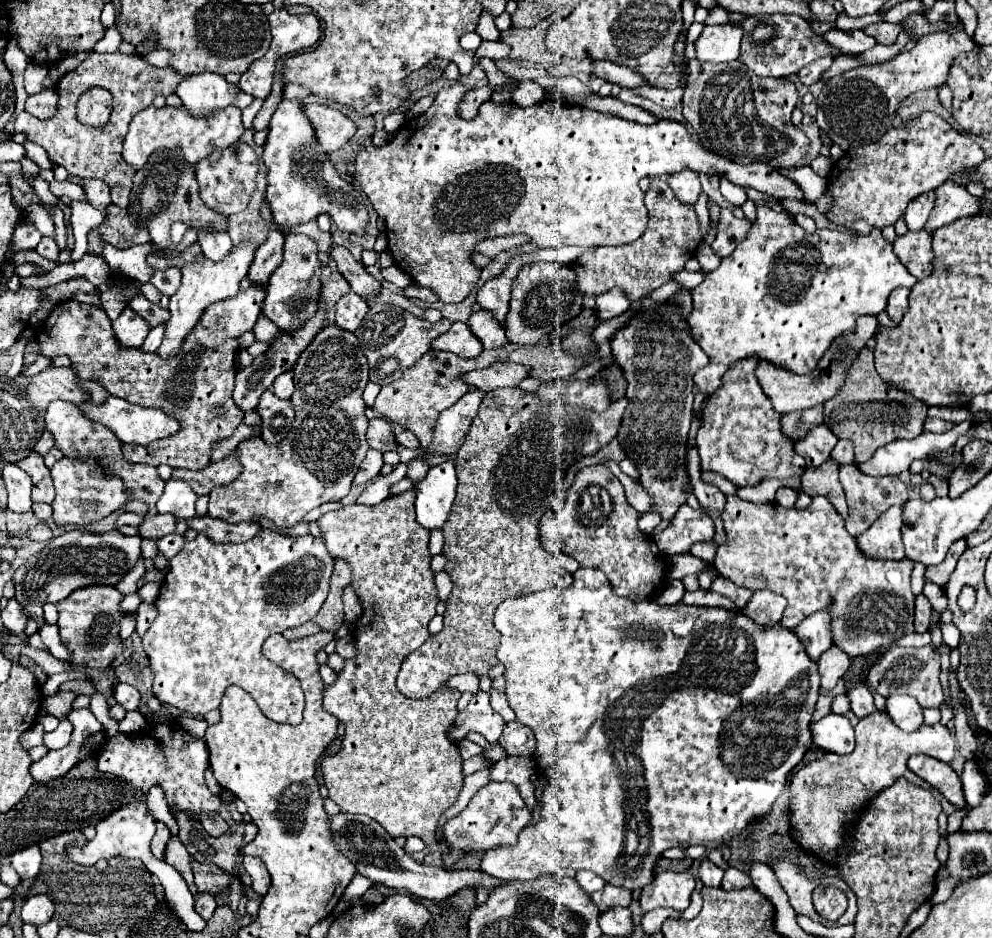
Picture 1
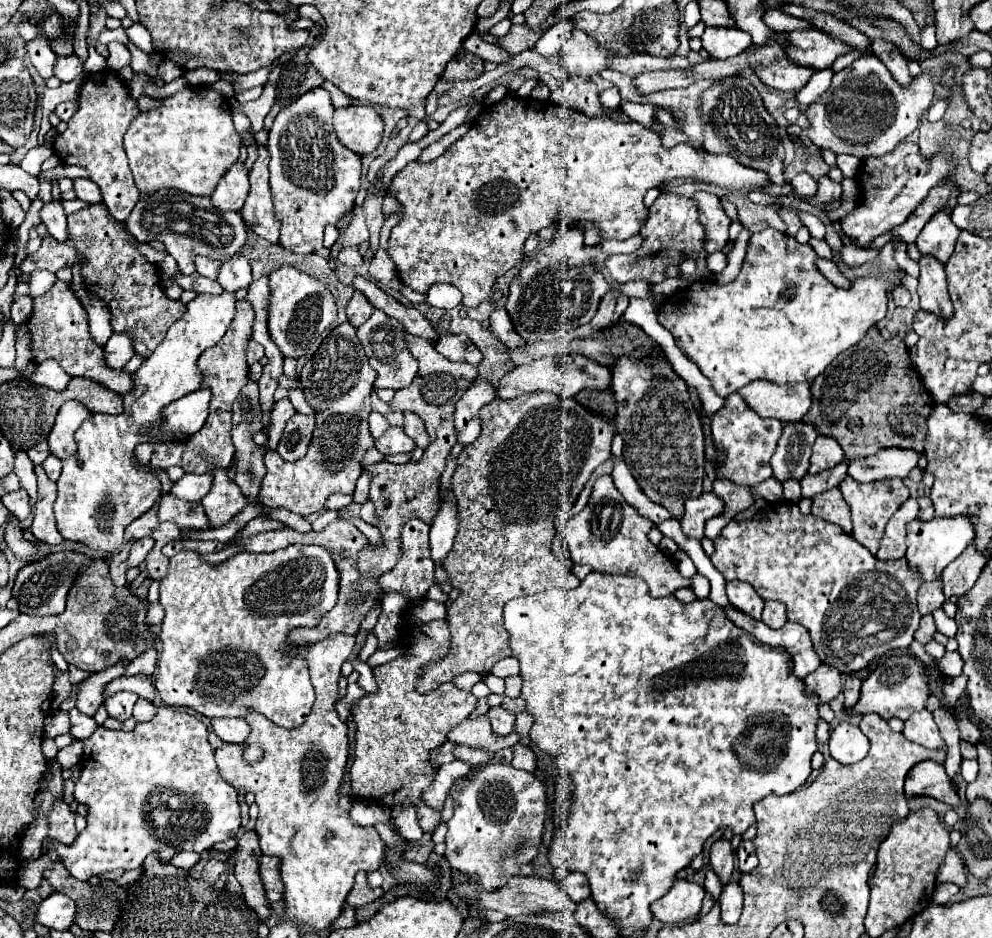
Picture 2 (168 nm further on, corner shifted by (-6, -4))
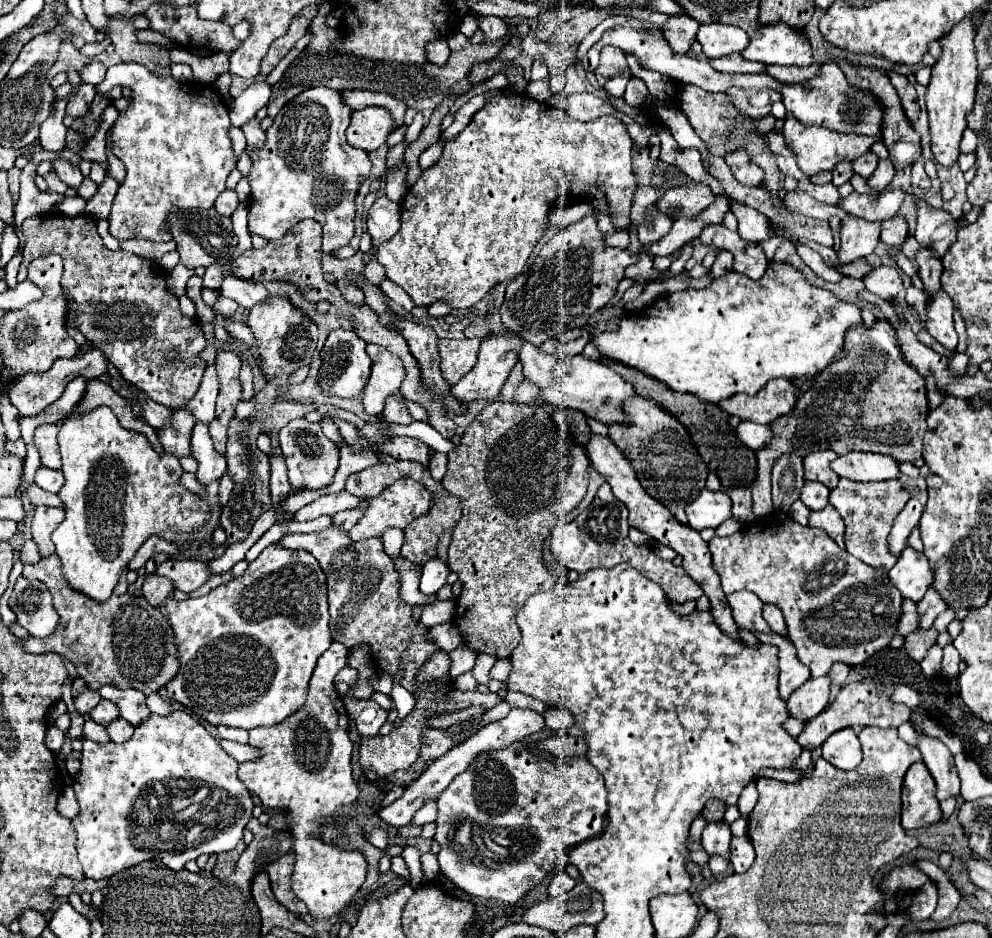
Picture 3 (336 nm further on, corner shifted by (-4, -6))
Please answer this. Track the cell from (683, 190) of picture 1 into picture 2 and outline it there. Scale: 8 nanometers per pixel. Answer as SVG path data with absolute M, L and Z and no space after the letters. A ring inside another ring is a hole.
M697 191L691 195L691 201L697 207L699 223L705 227L705 251L721 251L729 243L731 219L725 215L721 199L713 193Z

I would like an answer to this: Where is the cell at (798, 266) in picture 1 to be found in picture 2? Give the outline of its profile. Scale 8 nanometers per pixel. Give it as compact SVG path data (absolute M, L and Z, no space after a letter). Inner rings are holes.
M767 227L763 231L757 231L753 233L753 237L749 239L747 243L747 255L745 255L745 261L743 261L743 267L739 271L739 275L731 281L731 283L725 283L725 285L719 285L715 281L695 281L693 285L689 285L687 289L681 289L679 293L675 293L673 297L669 297L665 301L665 305L659 309L659 323L669 329L677 341L677 345L683 349L683 353L695 361L695 365L701 369L701 373L711 381L713 389L717 391L717 395L721 397L727 397L729 393L745 387L747 383L755 381L755 379L767 379L767 381L773 381L777 385L783 385L783 383L795 383L795 381L813 381L817 375L821 375L829 365L831 361L847 351L849 347L857 345L869 327L873 327L877 321L881 321L885 315L887 315L887 303L889 303L889 295L891 295L891 289L901 285L905 273L903 271L885 271L881 275L869 275L869 277L863 277L863 279L855 279L851 281L851 287L849 289L841 289L841 287L835 287L825 275L821 275L821 271L817 269L817 261L819 261L819 255L815 253L815 249L811 245L801 245L797 243L793 237L773 229L773 227Z

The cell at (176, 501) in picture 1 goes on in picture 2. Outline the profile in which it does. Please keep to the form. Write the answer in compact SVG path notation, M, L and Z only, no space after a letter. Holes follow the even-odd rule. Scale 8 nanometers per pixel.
M183 475L171 487L171 497L183 501L201 501L213 483L213 475Z

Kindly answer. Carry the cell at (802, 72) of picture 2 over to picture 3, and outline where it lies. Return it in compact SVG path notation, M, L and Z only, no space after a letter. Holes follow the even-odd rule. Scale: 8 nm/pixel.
M739 53L719 59L709 59L711 67L719 73L763 73L765 65L757 61L745 61Z

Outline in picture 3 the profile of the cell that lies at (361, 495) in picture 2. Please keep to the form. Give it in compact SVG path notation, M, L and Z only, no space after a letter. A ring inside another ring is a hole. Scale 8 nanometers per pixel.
M363 503L359 509L351 509L351 511L343 511L343 513L335 513L331 525L337 525L337 527L341 527L343 531L349 531L349 529L355 525L355 521L359 519L359 513L363 513L365 507L367 507L367 505Z

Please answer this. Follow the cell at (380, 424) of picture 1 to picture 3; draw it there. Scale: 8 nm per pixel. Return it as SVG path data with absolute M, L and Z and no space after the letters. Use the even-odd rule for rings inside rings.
M395 437L393 441L389 441L387 445L381 447L385 451L385 455L391 455L395 459L403 459L403 461L415 461L423 467L429 465L429 447L413 437Z

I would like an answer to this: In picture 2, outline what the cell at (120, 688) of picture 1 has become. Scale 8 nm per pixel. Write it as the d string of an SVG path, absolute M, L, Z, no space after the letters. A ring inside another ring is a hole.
M121 691L121 693L111 695L111 697L105 701L105 707L107 707L107 711L109 711L111 717L125 721L125 719L131 717L135 701L137 701L137 695L135 695L135 693Z

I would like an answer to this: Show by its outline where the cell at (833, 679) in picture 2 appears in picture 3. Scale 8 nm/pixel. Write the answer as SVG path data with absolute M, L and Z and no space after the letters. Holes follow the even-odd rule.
M817 677L805 681L791 697L787 699L787 711L789 717L801 719L801 721L811 721L817 717L827 705L829 705L829 681L827 677Z

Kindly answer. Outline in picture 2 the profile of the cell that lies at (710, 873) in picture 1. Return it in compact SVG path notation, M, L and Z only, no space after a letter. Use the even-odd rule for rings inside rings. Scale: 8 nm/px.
M715 841L709 853L709 861L711 867L715 871L715 875L719 877L719 881L729 883L731 873L733 873L733 853L731 853L731 843L729 841Z

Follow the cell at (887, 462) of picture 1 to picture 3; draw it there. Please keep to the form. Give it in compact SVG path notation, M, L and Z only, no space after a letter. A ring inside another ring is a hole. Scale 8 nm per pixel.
M847 453L831 463L831 469L851 481L887 481L899 475L897 461L875 453Z

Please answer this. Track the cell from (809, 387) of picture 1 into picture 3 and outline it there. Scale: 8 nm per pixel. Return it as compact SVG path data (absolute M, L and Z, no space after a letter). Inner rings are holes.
M777 377L755 395L735 395L719 401L719 409L739 419L751 419L755 423L769 425L775 417L787 413L795 401L795 387L785 377Z

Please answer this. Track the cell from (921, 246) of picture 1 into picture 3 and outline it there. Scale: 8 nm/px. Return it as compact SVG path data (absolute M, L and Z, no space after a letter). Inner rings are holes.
M941 289L935 301L927 303L927 331L947 349L955 351L957 331L953 327L953 303L951 297Z

